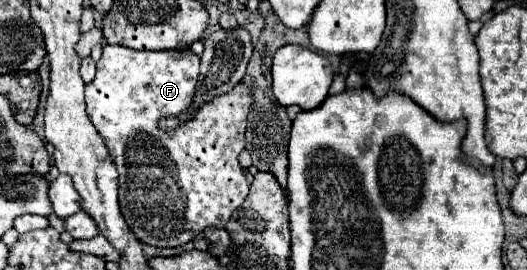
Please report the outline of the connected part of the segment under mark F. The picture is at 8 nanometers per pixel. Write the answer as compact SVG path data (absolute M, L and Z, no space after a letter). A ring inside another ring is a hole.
M104 45L104 53L96 67L98 73L94 81L86 85L88 115L104 137L120 173L120 209L132 233L142 243L154 247L180 247L206 227L224 227L248 195L248 181L238 163L238 155L246 143L246 113L252 103L250 89L238 83L234 91L196 109L196 115L184 125L172 133L164 133L156 127L160 117L178 117L192 107L200 69L198 55L192 51L134 51L120 45Z

